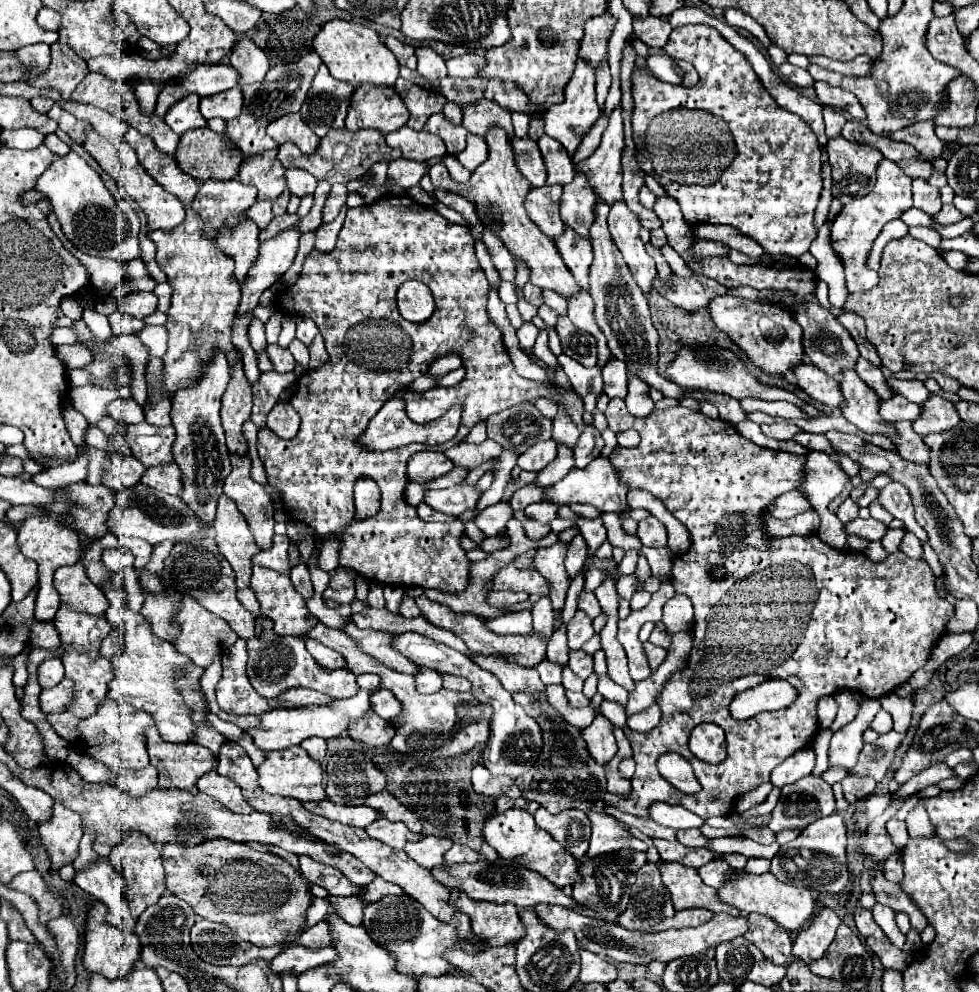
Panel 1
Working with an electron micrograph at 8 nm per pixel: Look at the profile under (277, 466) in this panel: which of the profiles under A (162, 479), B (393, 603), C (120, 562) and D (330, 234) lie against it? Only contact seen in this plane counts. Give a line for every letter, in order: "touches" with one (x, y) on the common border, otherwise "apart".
A: apart
B: touches (395, 585)
C: apart
D: touches (337, 236)

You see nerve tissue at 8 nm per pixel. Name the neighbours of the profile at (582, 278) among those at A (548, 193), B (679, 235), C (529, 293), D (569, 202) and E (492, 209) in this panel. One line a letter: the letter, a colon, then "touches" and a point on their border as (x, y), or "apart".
A: touches (560, 234)
B: apart
C: apart
D: touches (578, 233)
E: touches (566, 266)

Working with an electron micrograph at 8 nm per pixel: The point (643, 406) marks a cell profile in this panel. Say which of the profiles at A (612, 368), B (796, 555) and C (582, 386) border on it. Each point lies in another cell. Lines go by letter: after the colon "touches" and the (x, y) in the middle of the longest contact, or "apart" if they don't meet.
A: touches (627, 387)
B: touches (635, 415)
C: apart

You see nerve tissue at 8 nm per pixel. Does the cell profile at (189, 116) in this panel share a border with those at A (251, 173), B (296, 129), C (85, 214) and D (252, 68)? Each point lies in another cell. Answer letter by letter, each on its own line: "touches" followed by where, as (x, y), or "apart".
A: apart
B: apart
C: apart
D: apart

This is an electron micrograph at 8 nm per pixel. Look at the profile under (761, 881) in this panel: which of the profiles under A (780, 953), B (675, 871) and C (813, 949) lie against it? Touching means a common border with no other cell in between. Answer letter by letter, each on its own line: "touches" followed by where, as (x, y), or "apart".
A: touches (770, 919)
B: touches (728, 903)
C: touches (807, 923)

